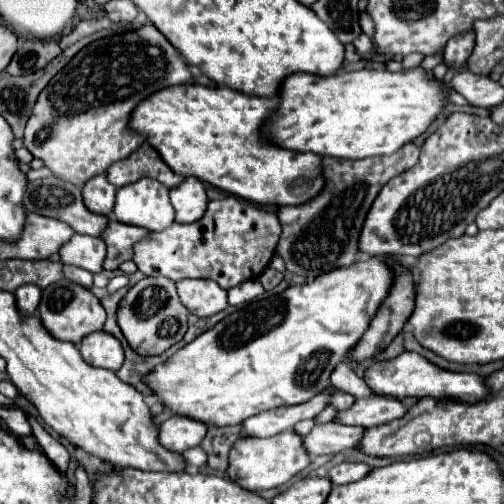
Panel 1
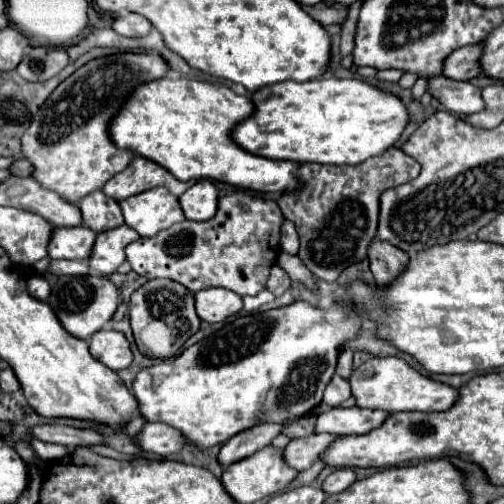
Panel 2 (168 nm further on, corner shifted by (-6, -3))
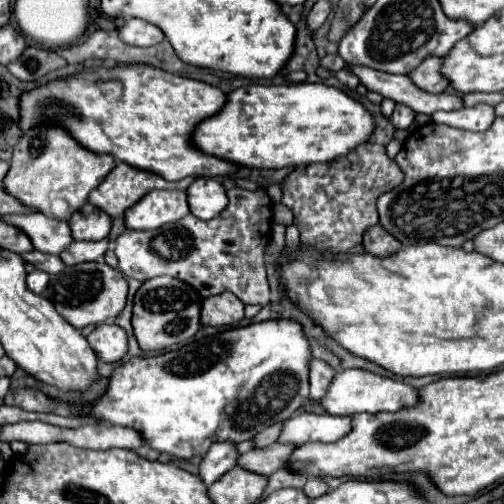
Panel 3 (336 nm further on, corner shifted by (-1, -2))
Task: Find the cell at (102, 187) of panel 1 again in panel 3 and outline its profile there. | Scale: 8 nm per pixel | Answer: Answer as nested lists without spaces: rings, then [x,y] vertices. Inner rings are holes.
[[[87,203],[85,207],[81,207],[81,211],[73,213],[69,227],[75,241],[101,241],[109,235],[111,221],[109,215],[103,215],[103,211]]]

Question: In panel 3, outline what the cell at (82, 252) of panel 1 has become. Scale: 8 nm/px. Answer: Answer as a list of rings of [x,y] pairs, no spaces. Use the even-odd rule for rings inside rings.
[[[23,213],[23,215],[3,215],[7,225],[19,227],[33,243],[37,251],[59,255],[73,239],[69,231],[69,223],[49,219],[43,213]]]

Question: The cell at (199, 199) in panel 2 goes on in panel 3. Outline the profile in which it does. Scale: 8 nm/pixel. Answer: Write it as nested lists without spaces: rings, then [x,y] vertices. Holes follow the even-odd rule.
[[[209,177],[195,179],[187,189],[187,197],[189,197],[191,213],[203,221],[217,217],[229,203],[225,187],[217,179],[209,179]]]

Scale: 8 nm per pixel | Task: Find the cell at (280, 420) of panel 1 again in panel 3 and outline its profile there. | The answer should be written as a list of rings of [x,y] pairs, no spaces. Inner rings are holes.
[[[213,443],[213,447],[201,459],[201,465],[199,465],[201,481],[207,487],[213,485],[217,479],[221,479],[221,475],[225,475],[227,471],[231,471],[235,467],[237,457],[239,457],[239,453],[233,443]]]

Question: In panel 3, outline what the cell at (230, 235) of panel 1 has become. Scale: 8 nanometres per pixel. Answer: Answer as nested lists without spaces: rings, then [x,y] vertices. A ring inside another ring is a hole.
[[[235,187],[227,195],[229,205],[211,221],[201,221],[189,213],[155,231],[127,229],[121,233],[115,241],[119,269],[139,281],[159,275],[177,277],[197,289],[203,299],[231,291],[245,305],[267,305],[271,289],[263,267],[263,251],[271,239],[273,201],[265,189],[247,191]]]

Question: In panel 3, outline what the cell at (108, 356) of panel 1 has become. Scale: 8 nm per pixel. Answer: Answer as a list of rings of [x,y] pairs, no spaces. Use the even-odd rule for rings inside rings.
[[[97,325],[89,335],[87,343],[97,355],[97,359],[105,363],[117,363],[127,353],[127,335],[117,325]]]

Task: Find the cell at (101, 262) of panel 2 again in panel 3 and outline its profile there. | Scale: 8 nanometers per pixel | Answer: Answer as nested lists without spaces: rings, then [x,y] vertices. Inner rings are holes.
[[[109,239],[101,241],[73,241],[65,251],[61,251],[61,261],[65,265],[77,265],[83,261],[99,261],[107,251]]]

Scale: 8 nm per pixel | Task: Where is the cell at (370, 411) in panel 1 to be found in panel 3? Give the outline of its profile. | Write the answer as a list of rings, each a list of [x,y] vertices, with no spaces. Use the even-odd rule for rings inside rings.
[[[295,413],[283,423],[277,443],[289,443],[295,447],[311,441],[327,443],[341,439],[341,435],[347,435],[347,431],[351,431],[351,419],[341,419],[335,415]]]

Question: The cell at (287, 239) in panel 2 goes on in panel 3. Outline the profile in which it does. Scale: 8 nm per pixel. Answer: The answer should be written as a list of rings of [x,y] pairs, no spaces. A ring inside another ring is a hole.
[[[275,203],[275,205],[273,205],[273,219],[275,219],[277,223],[291,225],[291,223],[293,223],[293,213],[291,213],[283,203]]]

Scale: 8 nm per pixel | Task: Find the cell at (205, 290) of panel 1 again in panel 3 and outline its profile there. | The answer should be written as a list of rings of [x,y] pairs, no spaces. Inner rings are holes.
[[[221,293],[203,299],[201,323],[211,327],[235,327],[245,317],[243,303],[233,293]]]

